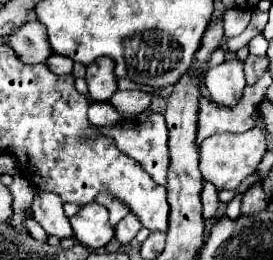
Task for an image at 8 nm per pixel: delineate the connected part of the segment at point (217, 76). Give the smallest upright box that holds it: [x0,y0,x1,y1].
[204,54,246,104]

